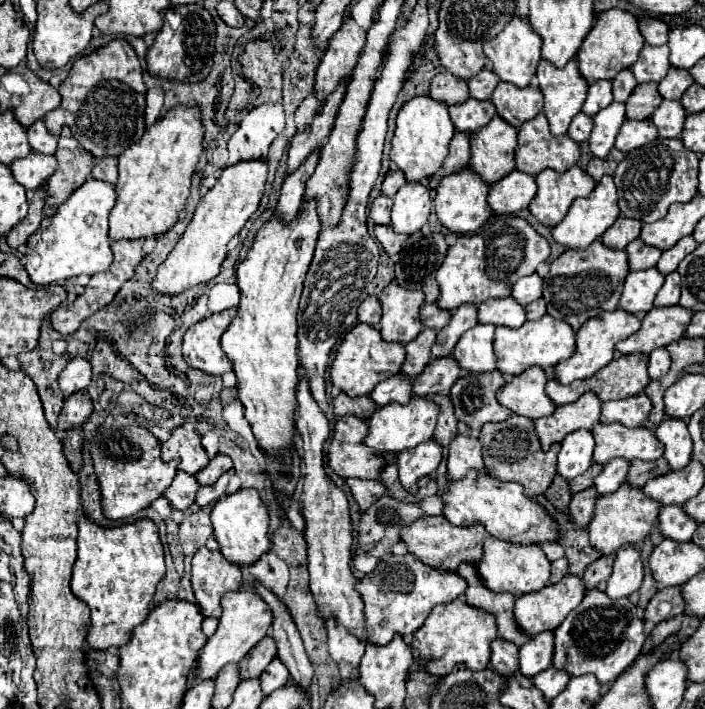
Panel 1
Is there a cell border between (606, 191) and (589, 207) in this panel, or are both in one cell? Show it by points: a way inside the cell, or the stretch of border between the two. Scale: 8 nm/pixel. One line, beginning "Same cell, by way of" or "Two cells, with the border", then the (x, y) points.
Same cell, by way of (599, 201)

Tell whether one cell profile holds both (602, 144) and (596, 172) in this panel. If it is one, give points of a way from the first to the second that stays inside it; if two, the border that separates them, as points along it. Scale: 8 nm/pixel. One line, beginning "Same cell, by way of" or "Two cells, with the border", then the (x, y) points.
Two cells, with the border (594, 157), (606, 158), (606, 156), (610, 154), (610, 150), (612, 150), (612, 148), (614, 147)

